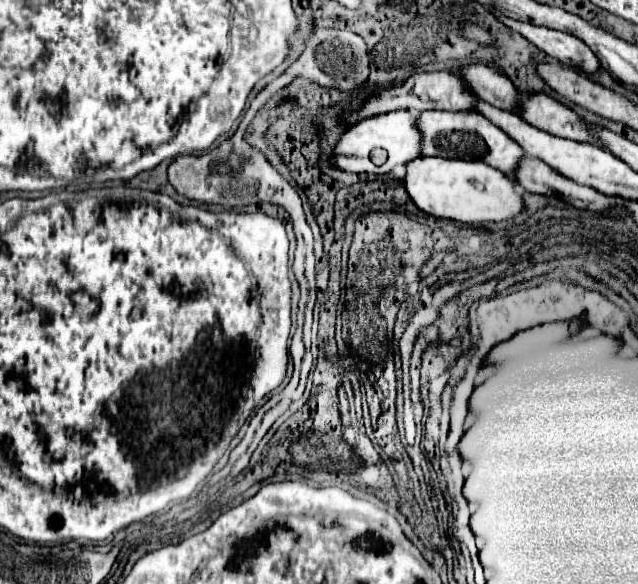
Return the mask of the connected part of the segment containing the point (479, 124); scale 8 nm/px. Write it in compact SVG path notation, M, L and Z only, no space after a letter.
M426 110L418 116L418 130L424 134L422 154L424 156L442 156L442 158L458 158L458 160L482 160L500 172L514 176L518 162L526 158L526 152L510 140L500 128L488 122L488 118L478 112L442 112L442 110Z

